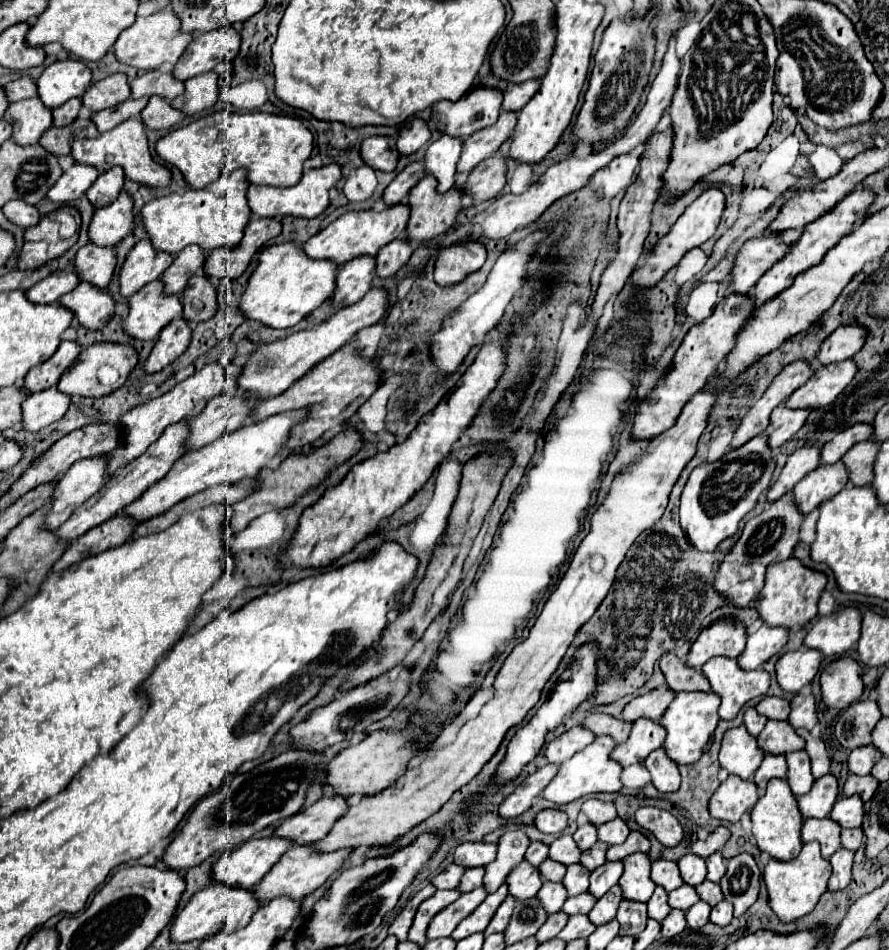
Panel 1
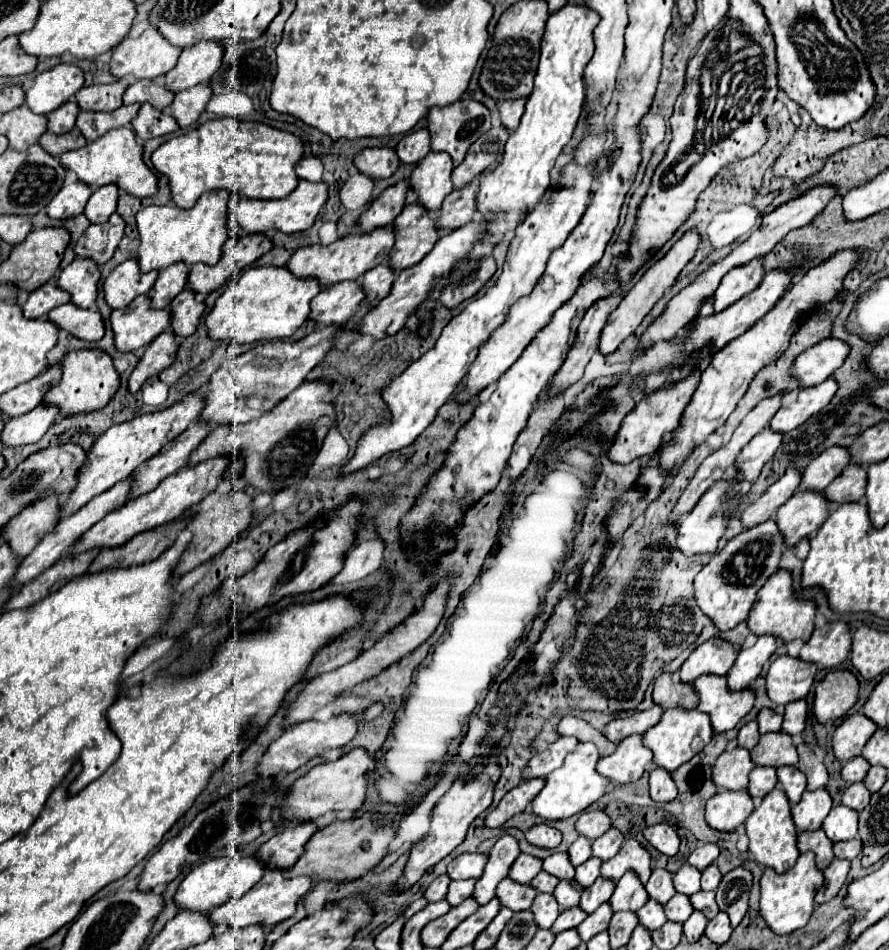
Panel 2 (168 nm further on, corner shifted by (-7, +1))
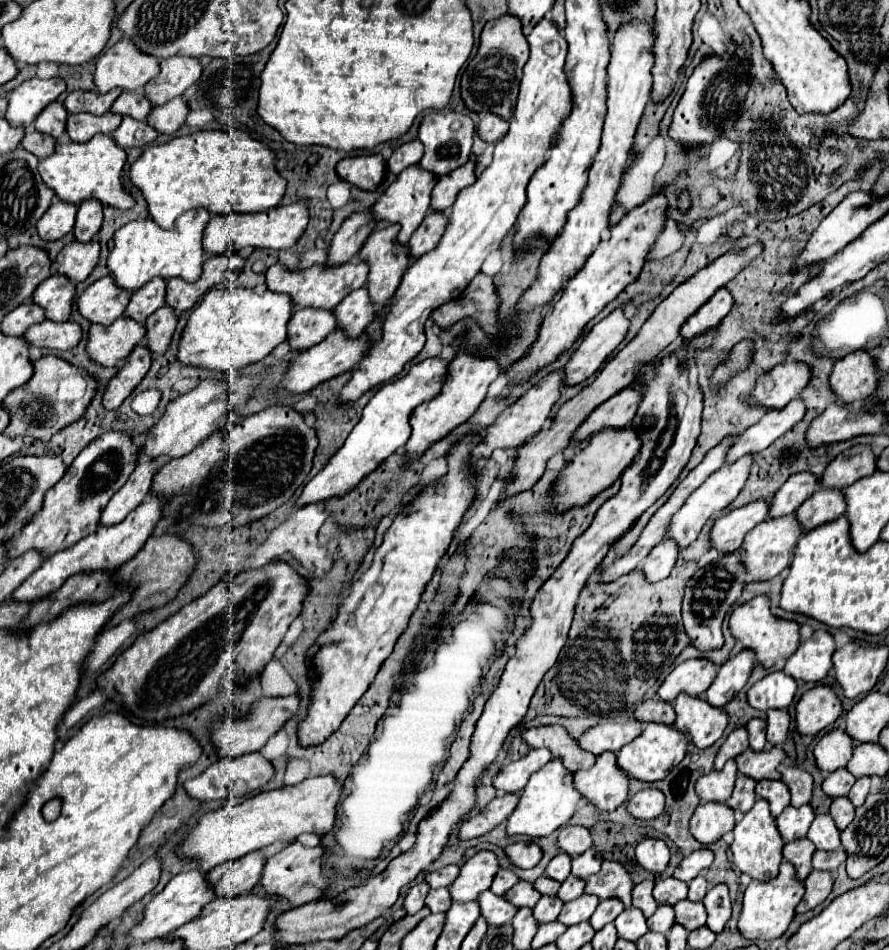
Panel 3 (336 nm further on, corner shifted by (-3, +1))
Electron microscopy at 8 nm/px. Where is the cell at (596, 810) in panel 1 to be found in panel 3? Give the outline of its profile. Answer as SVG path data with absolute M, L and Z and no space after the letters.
M568 825L560 831L558 839L556 839L556 847L570 857L578 857L580 853L584 853L588 847L592 845L592 835L588 829L584 827L576 827L576 825Z

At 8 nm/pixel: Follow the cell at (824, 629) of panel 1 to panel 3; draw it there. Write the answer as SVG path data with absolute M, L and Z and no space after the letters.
M824 629L814 631L814 635L806 643L800 643L796 653L786 661L784 673L796 681L818 683L832 669L834 651L834 637Z

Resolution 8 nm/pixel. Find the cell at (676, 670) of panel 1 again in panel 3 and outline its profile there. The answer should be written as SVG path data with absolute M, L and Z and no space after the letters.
M654 697L654 699L648 699L642 705L638 705L634 709L634 717L638 721L644 721L644 723L654 721L654 723L666 723L666 725L670 725L670 723L674 723L676 713L674 713L674 709L672 709L670 703Z

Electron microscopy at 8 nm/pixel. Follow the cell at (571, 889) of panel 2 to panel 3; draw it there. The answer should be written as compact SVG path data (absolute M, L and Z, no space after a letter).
M542 897L536 907L532 909L534 911L534 917L536 917L536 923L538 925L544 925L544 923L550 923L550 921L556 921L560 909L562 909L562 901L558 897Z

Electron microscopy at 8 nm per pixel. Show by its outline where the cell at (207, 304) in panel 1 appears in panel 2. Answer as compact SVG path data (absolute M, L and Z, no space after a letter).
M184 289L176 301L170 303L170 311L172 311L172 331L178 337L188 337L196 331L200 317L204 313L206 305L204 301L196 299L196 293L192 293L192 289Z

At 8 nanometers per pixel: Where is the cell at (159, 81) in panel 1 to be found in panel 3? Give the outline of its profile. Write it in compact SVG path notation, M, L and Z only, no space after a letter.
M124 91L114 101L114 105L112 105L110 111L112 113L118 113L118 115L128 115L128 117L132 117L136 121L146 121L148 113L152 111L152 103L140 91L136 91L136 93Z

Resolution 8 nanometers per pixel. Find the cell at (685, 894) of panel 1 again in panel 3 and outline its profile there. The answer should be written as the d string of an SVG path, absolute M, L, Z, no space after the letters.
M660 905L656 913L648 919L648 929L656 933L668 933L672 925L674 925L674 909L670 905Z

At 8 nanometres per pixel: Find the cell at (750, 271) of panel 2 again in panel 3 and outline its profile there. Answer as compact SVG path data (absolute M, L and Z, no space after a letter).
M718 289L718 293L714 293L692 317L688 317L688 321L684 321L684 325L680 327L682 339L690 341L706 333L708 329L714 329L716 325L720 325L720 321L728 315L730 309L732 309L732 295L726 289Z

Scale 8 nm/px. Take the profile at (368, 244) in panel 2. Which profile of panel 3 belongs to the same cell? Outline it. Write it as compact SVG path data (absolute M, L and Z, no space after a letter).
M358 259L348 261L334 269L322 269L322 265L314 265L306 271L288 271L280 263L276 263L266 271L266 287L274 293L288 295L294 309L306 309L306 307L334 309L348 293L366 285L366 277L368 277L368 265Z

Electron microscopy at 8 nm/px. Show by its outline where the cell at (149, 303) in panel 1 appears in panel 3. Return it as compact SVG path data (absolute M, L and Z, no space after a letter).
M118 317L110 327L92 325L88 329L86 353L90 361L102 367L116 367L116 361L128 357L136 345L144 343L144 337L144 325L128 317Z

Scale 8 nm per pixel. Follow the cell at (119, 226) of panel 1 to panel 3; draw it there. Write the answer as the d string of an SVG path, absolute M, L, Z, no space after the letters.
M72 241L70 245L64 245L62 251L58 253L56 273L68 277L74 283L80 283L90 275L90 271L98 263L98 255L100 255L100 245L96 241L90 243Z

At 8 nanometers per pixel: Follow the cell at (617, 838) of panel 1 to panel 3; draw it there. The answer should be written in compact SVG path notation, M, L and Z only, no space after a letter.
M590 847L588 851L584 851L580 857L574 857L572 859L572 875L574 877L580 877L580 879L588 879L590 875L598 873L600 871L600 865L602 865L602 859L600 855Z

